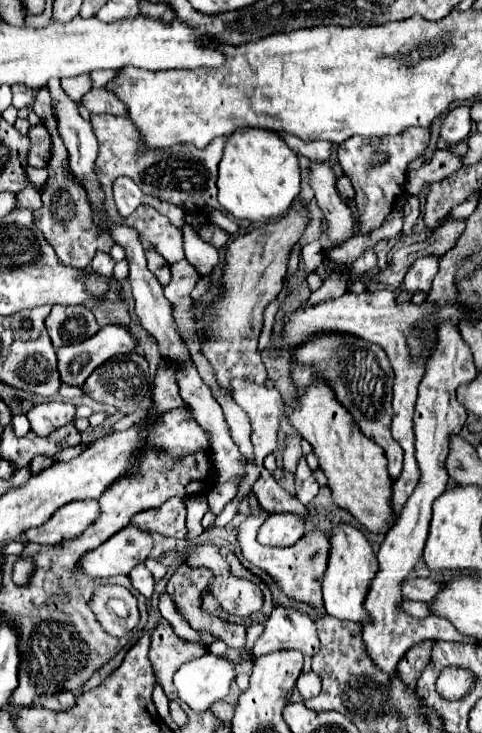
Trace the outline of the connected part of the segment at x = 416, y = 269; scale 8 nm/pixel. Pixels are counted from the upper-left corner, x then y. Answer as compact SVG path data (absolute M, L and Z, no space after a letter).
M422 257L406 273L406 277L400 285L400 291L410 293L410 295L414 295L418 291L428 293L436 273L438 273L438 257Z

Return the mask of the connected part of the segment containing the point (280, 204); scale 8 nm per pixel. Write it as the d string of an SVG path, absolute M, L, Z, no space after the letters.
M244 127L230 133L218 173L218 201L236 219L266 223L284 217L300 193L300 167L296 153L276 131Z

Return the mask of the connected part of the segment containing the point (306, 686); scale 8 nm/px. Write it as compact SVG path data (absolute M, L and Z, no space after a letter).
M306 673L306 675L300 675L298 677L298 683L296 683L298 691L302 693L304 699L310 699L310 697L316 697L320 693L320 677L316 673Z

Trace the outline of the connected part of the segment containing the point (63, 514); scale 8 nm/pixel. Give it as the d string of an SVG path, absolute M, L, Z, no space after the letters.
M86 499L84 503L68 503L48 519L48 523L40 527L28 529L24 535L32 543L54 545L62 539L72 539L80 535L88 525L92 525L98 517L98 501Z

